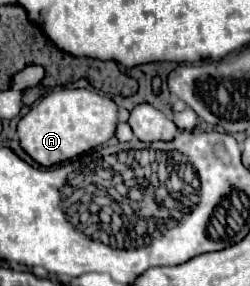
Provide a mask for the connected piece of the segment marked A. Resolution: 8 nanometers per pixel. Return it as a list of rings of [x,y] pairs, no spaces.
[[[56,87],[33,105],[27,115],[19,119],[17,137],[21,149],[39,165],[51,167],[69,161],[97,145],[107,143],[117,127],[117,105],[101,97],[98,91],[85,88]]]

